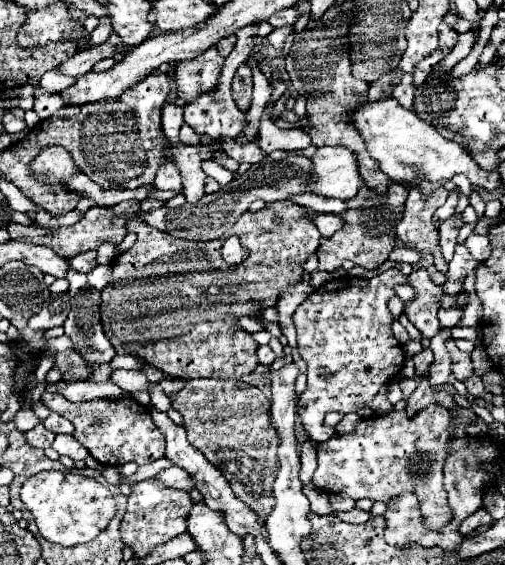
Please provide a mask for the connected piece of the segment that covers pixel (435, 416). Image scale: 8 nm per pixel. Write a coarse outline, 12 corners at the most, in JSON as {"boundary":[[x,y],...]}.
{"boundary":[[449,410],[361,420],[317,444],[313,484],[353,500],[419,500],[451,522]]}

